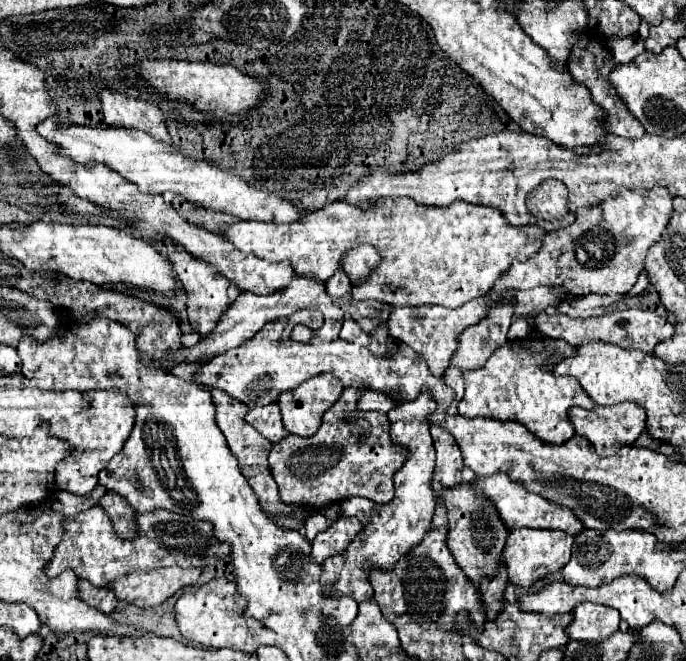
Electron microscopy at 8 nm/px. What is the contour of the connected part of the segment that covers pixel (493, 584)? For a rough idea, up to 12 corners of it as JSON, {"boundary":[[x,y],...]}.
{"boundary":[[465,481],[439,493],[447,547],[499,613],[509,531]]}

